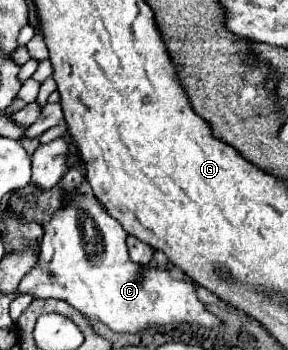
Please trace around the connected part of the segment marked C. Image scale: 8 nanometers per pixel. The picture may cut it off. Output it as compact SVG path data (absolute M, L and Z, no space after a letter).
M88 183L80 187L80 193L80 199L72 199L44 223L40 263L22 279L18 293L66 301L88 319L96 319L116 333L144 333L174 323L190 323L208 329L224 325L224 321L198 299L196 283L174 279L170 269L144 269L130 261L122 225L96 201Z

